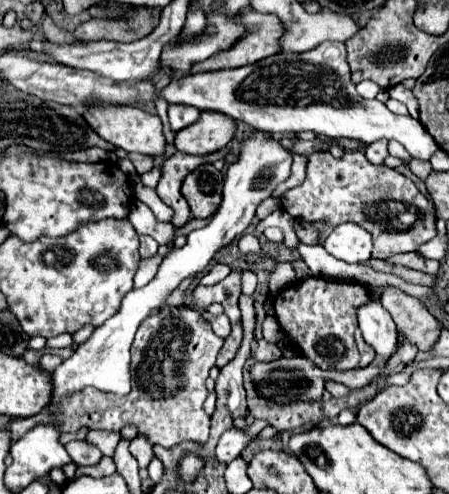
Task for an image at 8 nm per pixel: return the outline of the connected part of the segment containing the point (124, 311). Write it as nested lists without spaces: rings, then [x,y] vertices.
[[[257,131],[251,139],[243,141],[239,159],[233,165],[229,165],[227,169],[221,207],[213,215],[209,225],[205,225],[203,229],[191,231],[183,247],[171,249],[165,255],[151,283],[147,283],[141,289],[131,289],[123,297],[121,309],[111,319],[107,319],[103,325],[95,327],[93,335],[83,345],[79,345],[79,349],[51,373],[53,383],[55,383],[55,397],[51,399],[51,405],[71,395],[73,391],[81,391],[83,387],[89,387],[89,385],[95,385],[95,387],[103,385],[103,391],[109,391],[115,395],[127,395],[131,391],[131,373],[129,373],[131,353],[129,349],[131,349],[133,335],[137,327],[141,325],[141,321],[149,317],[151,313],[159,311],[165,299],[181,285],[183,279],[203,273],[207,265],[211,263],[211,259],[215,257],[215,253],[231,245],[247,229],[247,225],[255,217],[255,209],[259,207],[259,203],[271,197],[273,189],[289,177],[291,161],[293,161],[291,155],[285,151],[285,147],[279,141],[271,141],[267,137],[269,137],[267,133]]]

